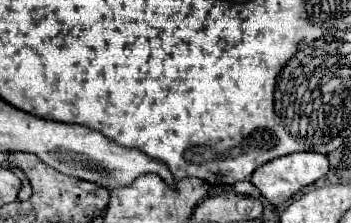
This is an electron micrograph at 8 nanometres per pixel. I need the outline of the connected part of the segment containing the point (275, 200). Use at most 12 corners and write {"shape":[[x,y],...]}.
{"shape":[[323,154],[275,158],[251,182],[271,204],[293,198],[323,178]]}

